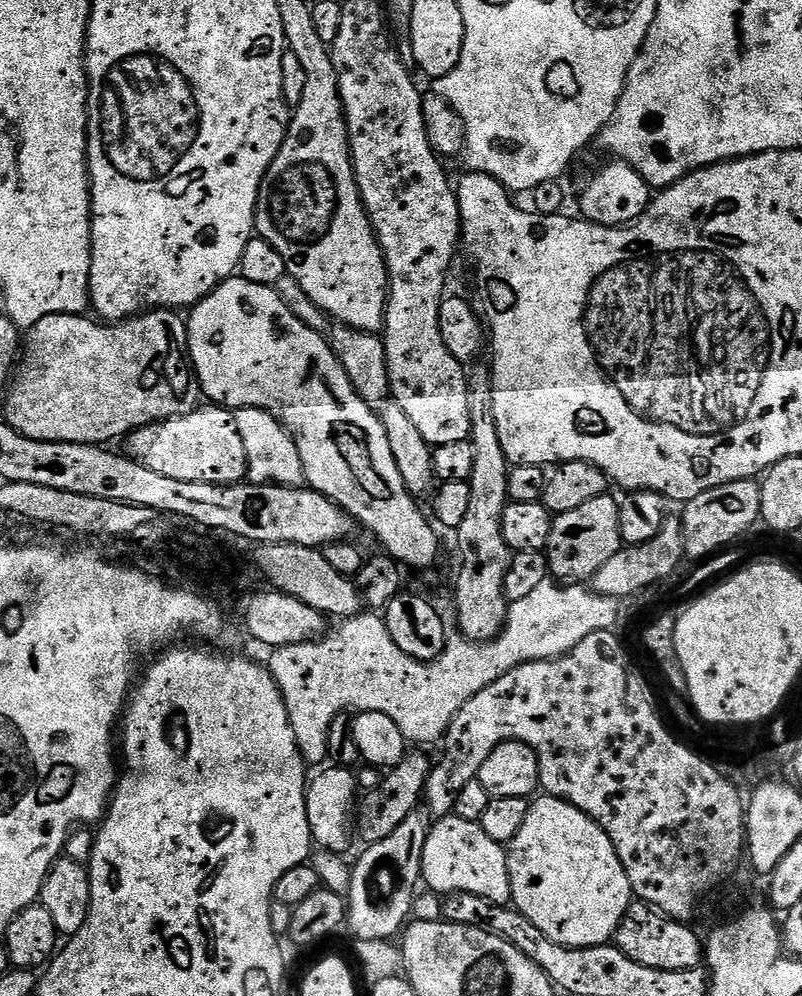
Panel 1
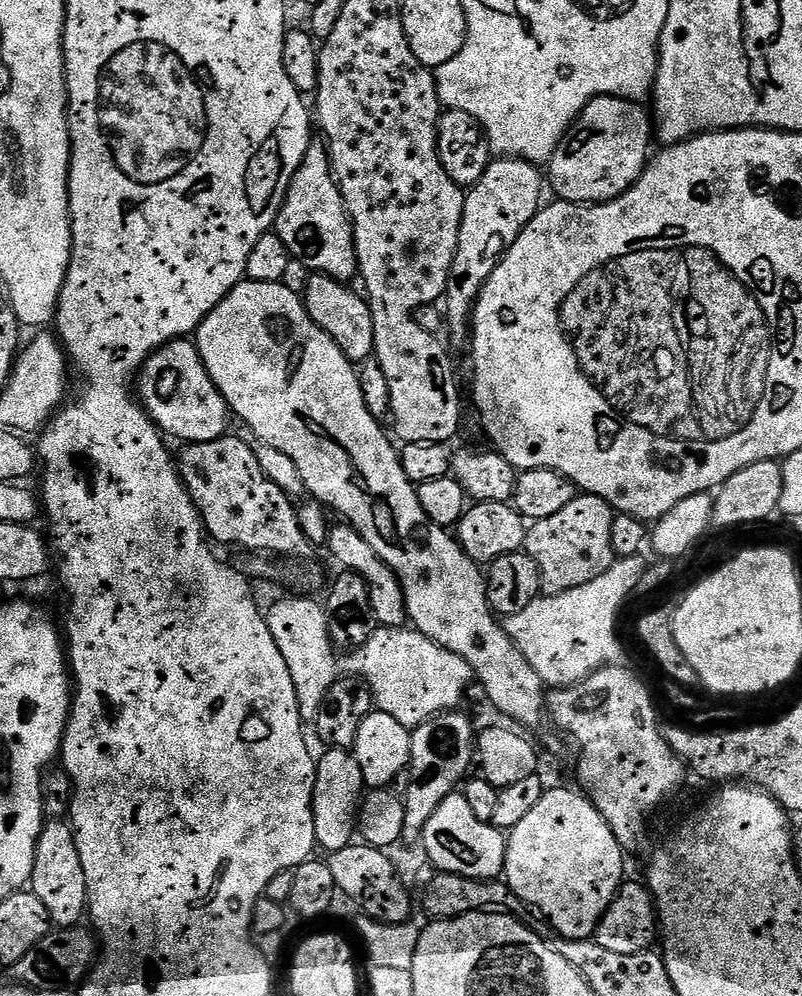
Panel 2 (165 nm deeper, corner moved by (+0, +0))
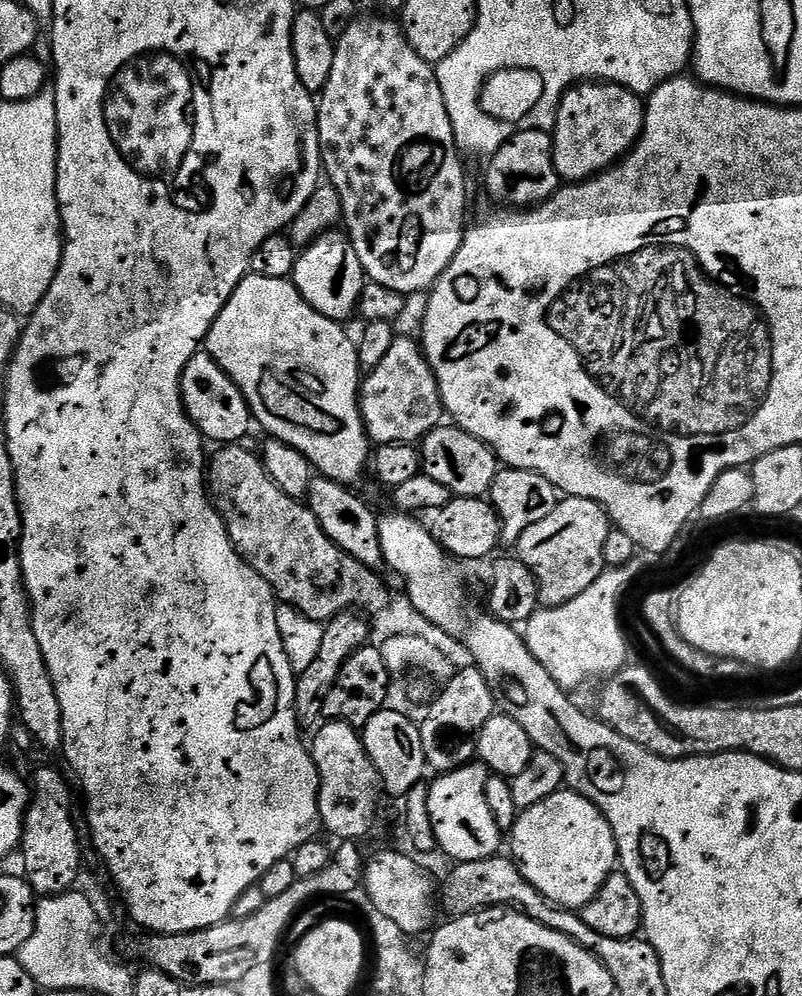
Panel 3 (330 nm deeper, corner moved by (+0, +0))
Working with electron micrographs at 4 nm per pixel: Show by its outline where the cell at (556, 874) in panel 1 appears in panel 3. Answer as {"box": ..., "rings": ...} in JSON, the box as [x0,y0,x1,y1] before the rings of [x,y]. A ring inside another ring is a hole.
{"box":[511,790,618,910],"rings":[[[571,790],[550,794],[546,802],[523,809],[511,830],[512,852],[520,873],[541,896],[569,910],[584,908],[618,864],[616,839],[606,818],[586,797]]]}

